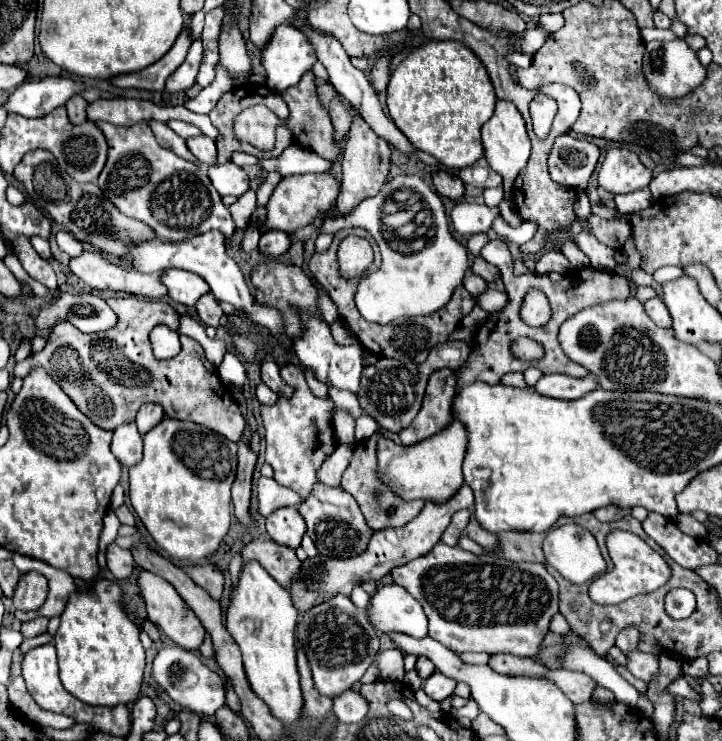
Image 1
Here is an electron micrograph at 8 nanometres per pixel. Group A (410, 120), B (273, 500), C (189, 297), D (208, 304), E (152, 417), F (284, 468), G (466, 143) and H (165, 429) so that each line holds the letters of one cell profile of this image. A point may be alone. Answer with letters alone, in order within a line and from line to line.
A G
B
C
D
E
F
H

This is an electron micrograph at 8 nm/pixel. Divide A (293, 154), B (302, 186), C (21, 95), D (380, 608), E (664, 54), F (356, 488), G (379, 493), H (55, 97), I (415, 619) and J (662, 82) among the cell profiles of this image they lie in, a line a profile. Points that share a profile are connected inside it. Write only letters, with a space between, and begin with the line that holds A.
A
B
C H
D I
E J
F G

